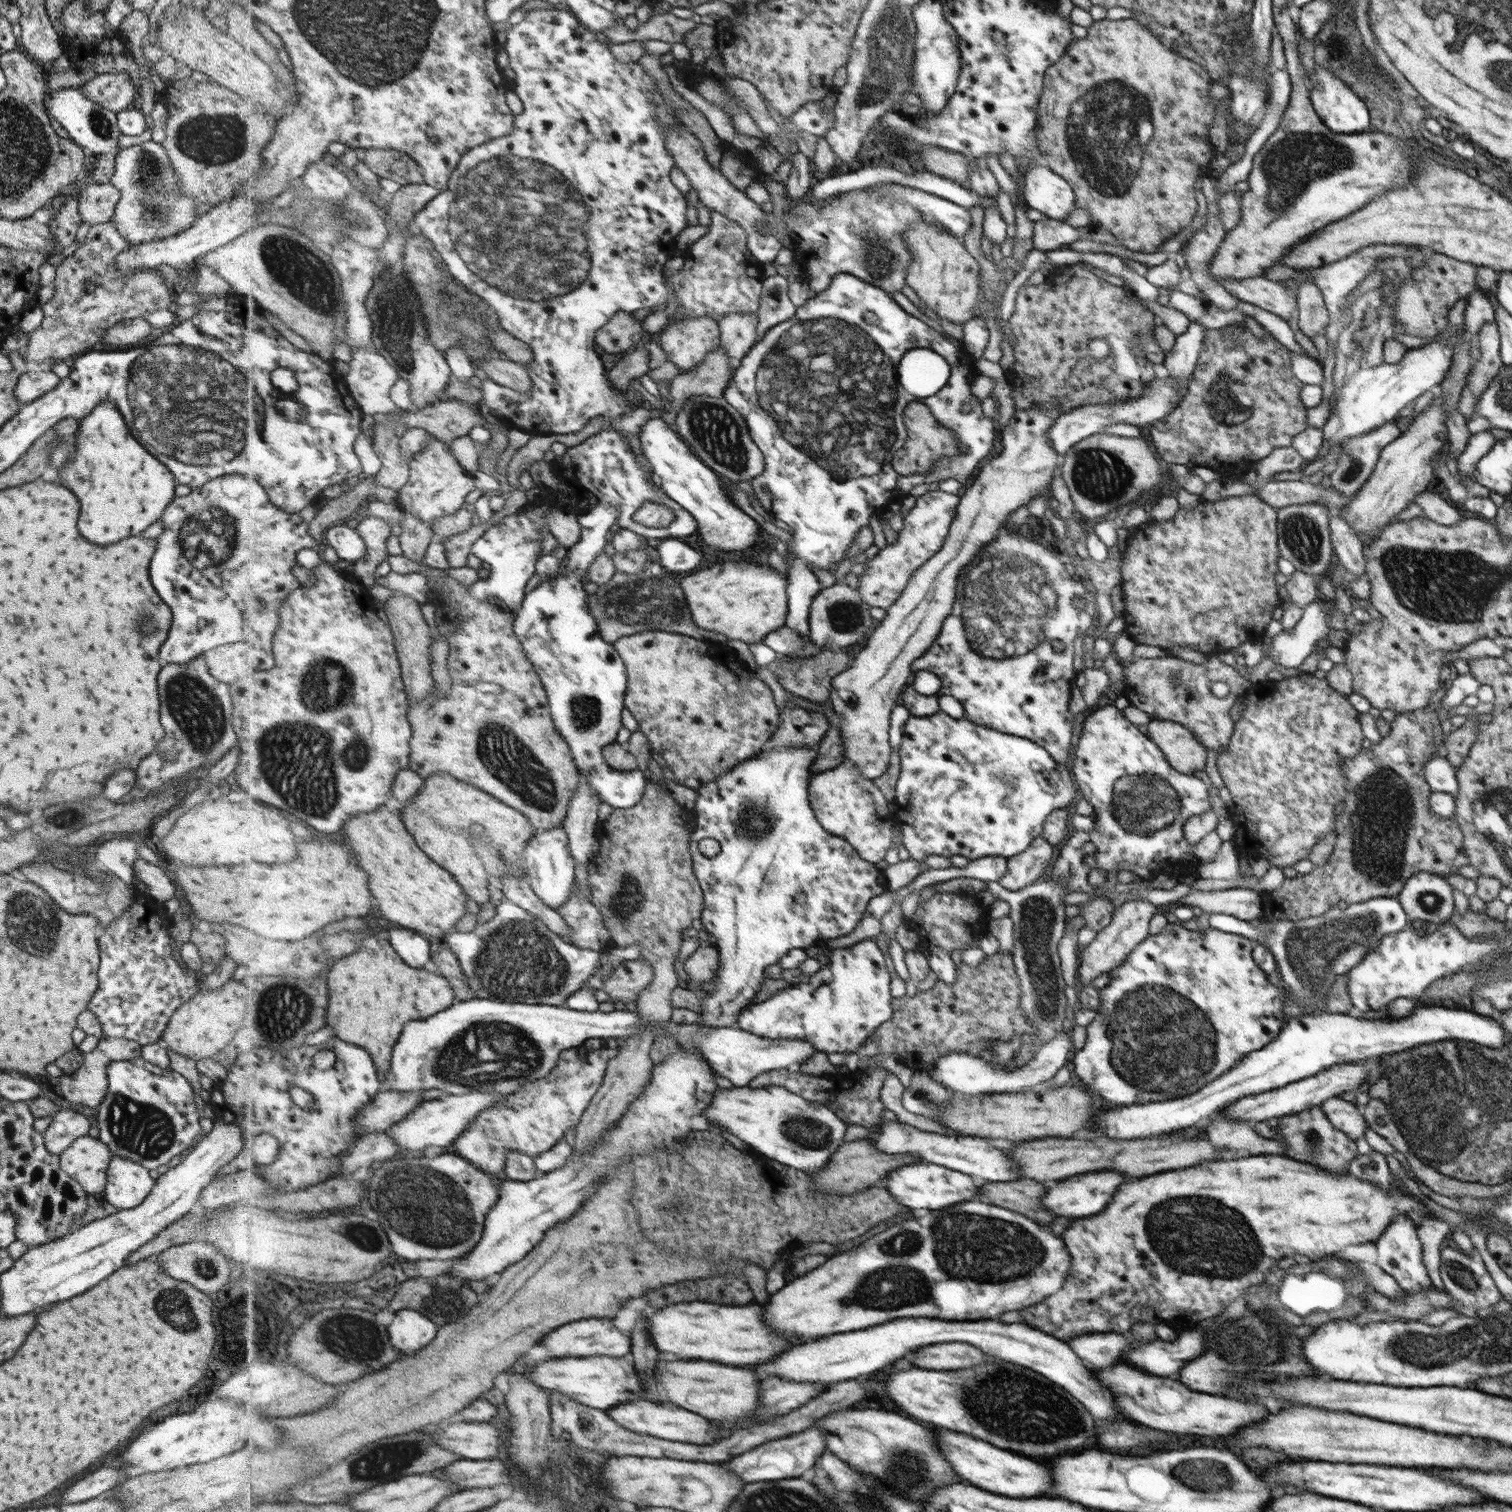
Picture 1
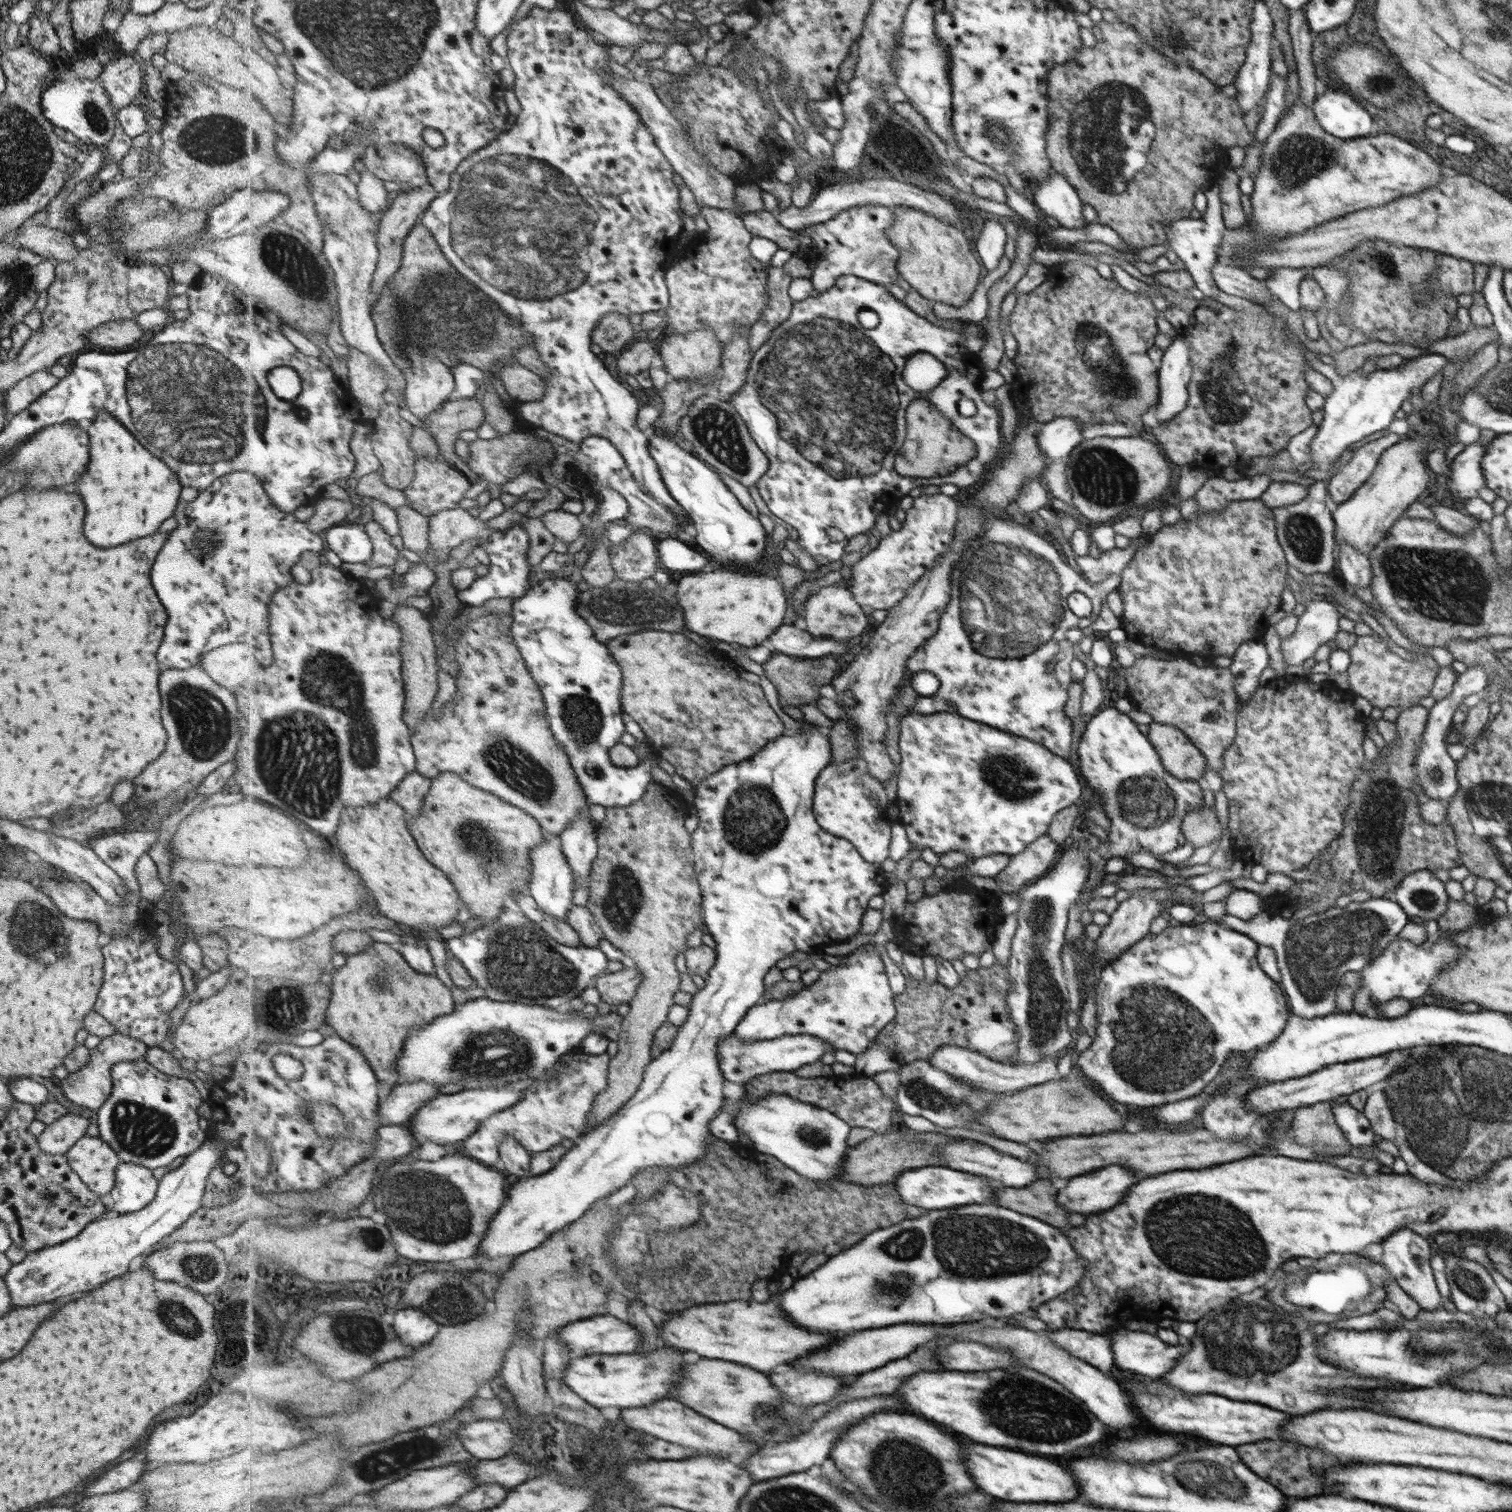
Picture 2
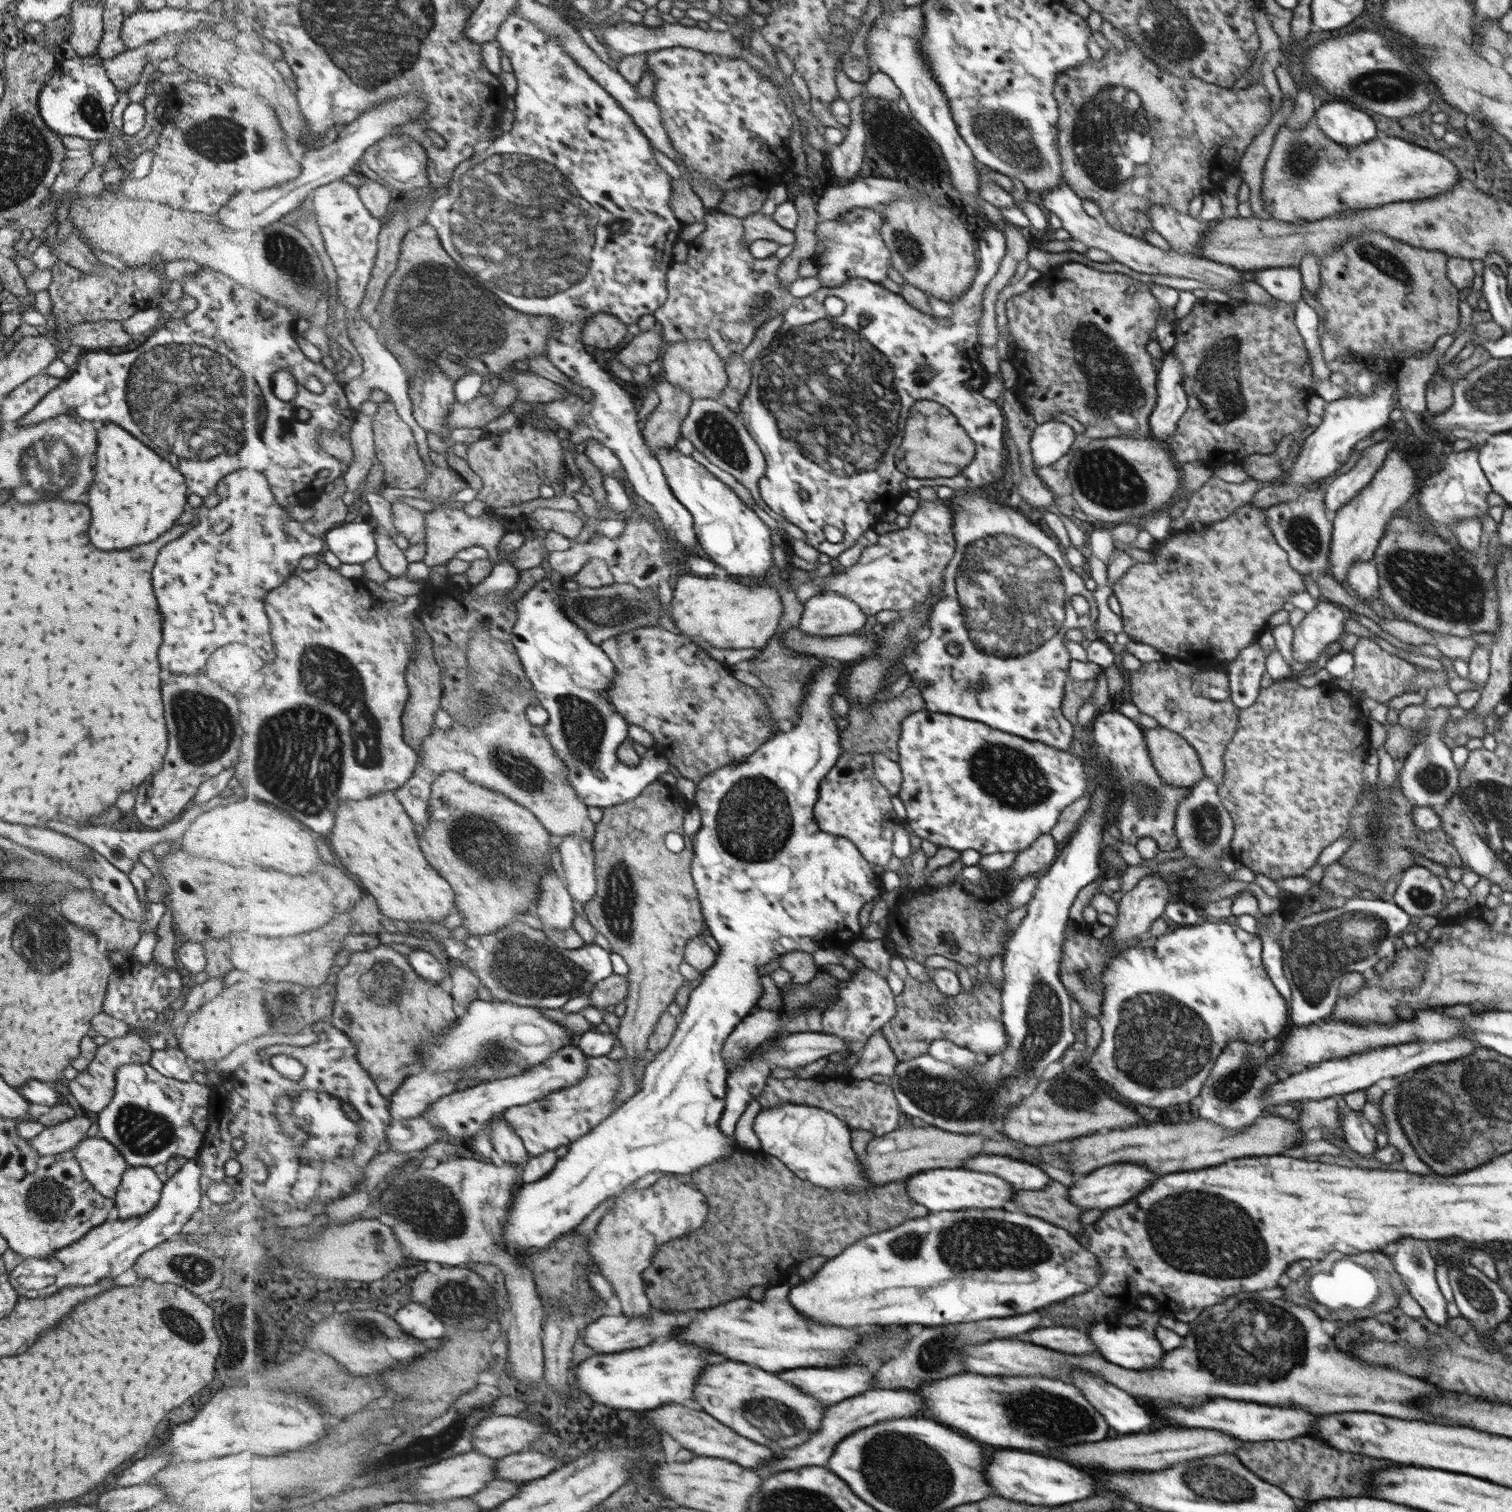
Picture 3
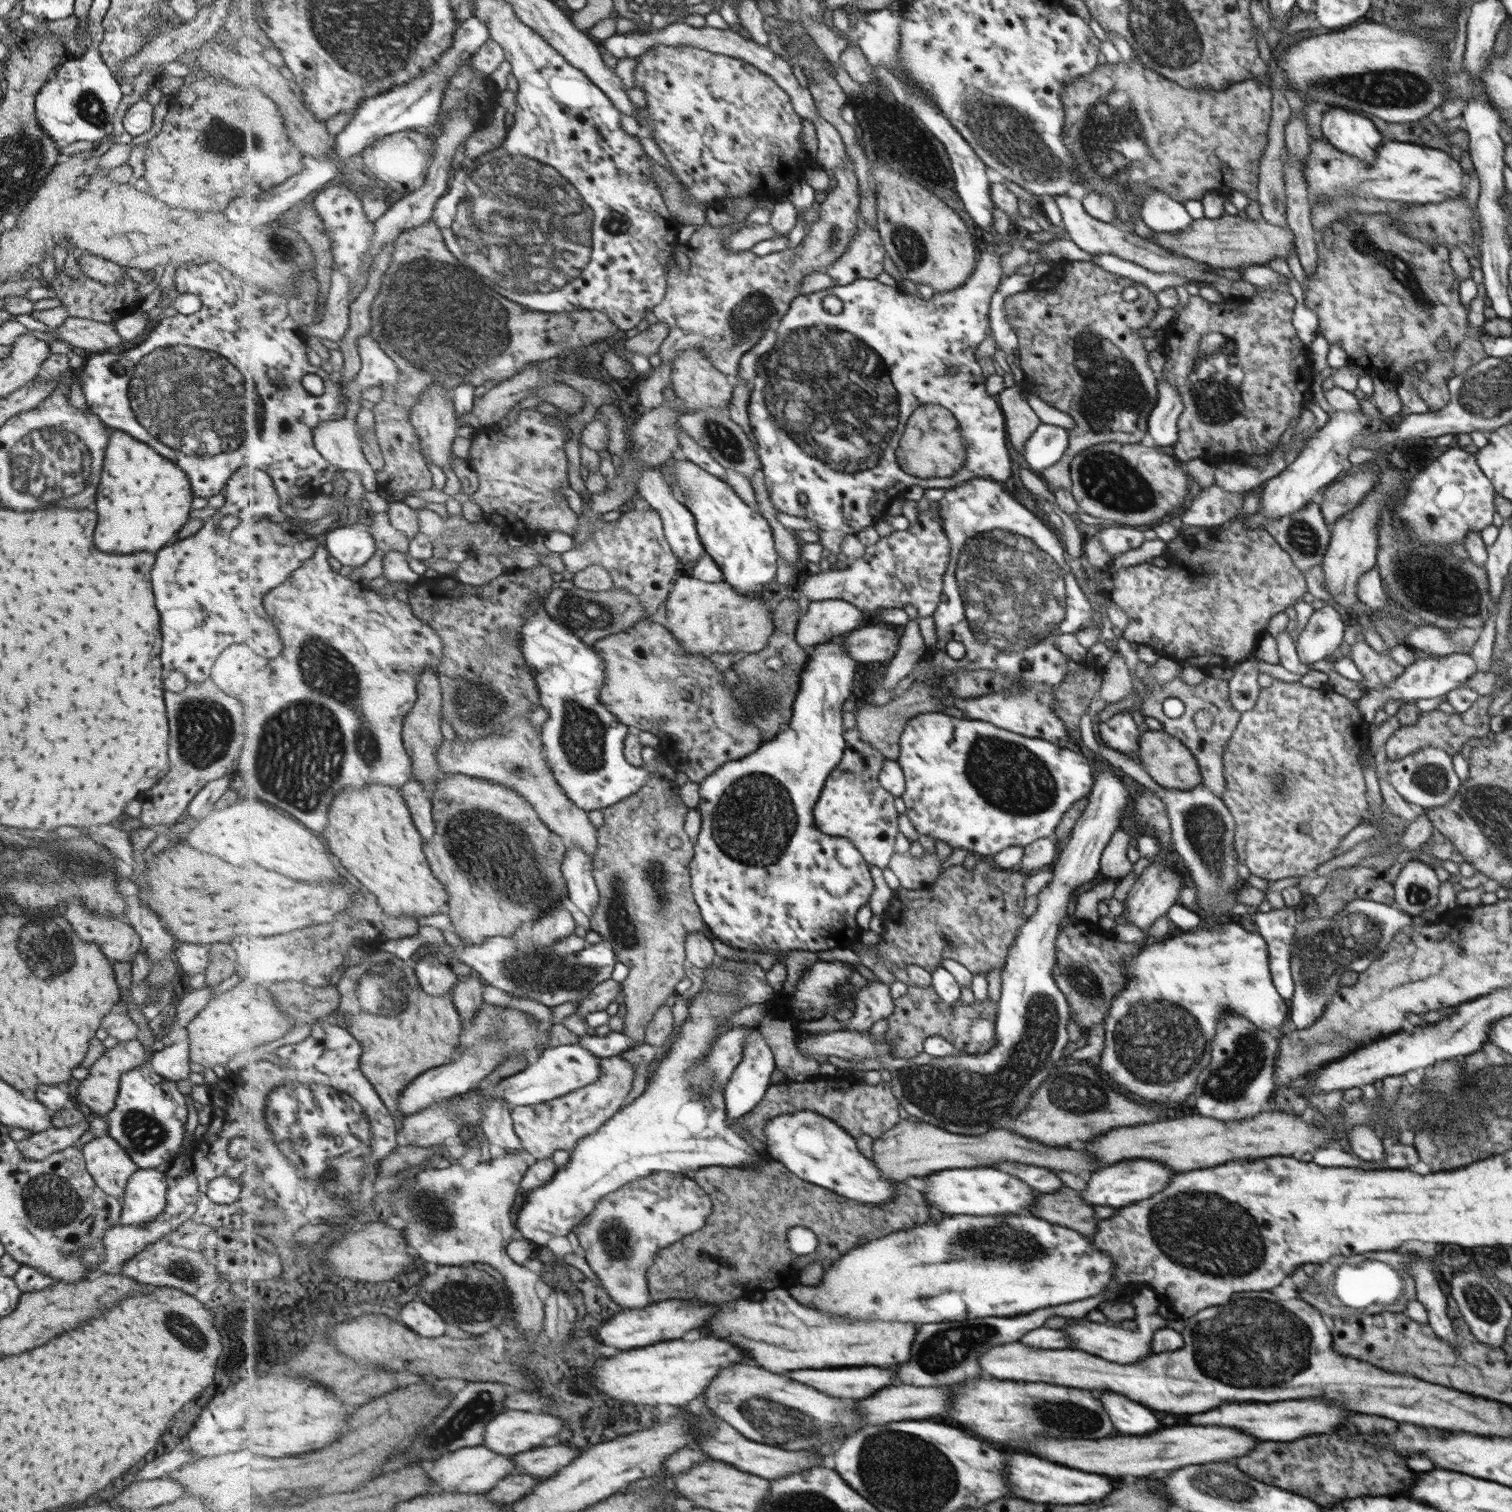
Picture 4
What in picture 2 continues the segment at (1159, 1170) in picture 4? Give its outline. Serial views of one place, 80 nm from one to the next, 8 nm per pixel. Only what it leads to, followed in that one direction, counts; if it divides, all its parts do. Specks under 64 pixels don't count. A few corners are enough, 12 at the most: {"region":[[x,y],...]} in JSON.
{"region":[[1120,1166],[1072,1178],[1058,1204],[1090,1214],[1116,1206],[1140,1178]]}

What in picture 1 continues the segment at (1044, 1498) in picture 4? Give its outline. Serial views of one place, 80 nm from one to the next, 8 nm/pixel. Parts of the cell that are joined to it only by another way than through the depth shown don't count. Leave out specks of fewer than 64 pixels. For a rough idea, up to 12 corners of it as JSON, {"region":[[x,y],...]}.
{"region":[[936,1428],[954,1472],[1010,1498],[1052,1492],[1048,1468]]}

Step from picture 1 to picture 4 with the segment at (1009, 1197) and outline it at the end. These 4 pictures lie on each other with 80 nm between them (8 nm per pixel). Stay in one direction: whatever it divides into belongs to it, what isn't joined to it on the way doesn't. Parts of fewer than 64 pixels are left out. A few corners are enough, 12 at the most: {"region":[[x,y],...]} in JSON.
{"region":[[1066,1186],[1042,1194],[1034,1214],[1048,1222],[1082,1230],[1098,1224],[1092,1206]]}

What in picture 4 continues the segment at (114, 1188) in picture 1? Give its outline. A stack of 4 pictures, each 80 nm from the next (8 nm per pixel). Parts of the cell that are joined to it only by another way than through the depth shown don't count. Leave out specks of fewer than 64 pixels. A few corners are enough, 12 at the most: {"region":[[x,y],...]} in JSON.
{"region":[[138,1169],[123,1194],[122,1226],[152,1222],[166,1206],[168,1177]]}

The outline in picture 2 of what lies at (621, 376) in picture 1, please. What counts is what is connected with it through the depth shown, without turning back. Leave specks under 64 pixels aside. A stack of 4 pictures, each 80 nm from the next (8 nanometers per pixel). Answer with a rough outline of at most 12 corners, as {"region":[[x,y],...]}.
{"region":[[636,341],[618,355],[622,375],[650,371],[658,342]]}

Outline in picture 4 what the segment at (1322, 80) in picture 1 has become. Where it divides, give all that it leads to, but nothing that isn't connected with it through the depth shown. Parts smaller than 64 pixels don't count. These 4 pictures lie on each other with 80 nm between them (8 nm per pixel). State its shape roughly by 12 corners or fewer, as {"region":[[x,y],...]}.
{"region":[[1329,106],[1324,138],[1373,165],[1382,136],[1360,112]]}

